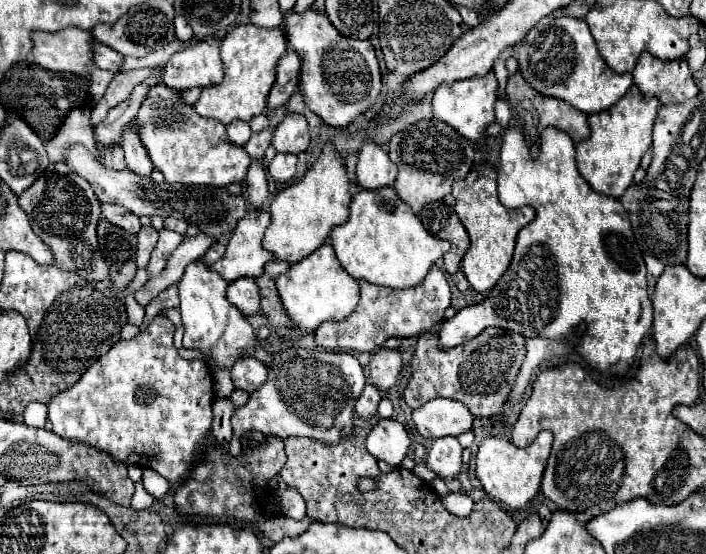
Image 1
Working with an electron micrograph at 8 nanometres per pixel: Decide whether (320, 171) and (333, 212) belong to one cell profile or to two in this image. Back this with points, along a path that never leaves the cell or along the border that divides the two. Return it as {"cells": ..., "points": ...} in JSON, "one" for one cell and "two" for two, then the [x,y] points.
{"cells":"one","points":[[330,210]]}

